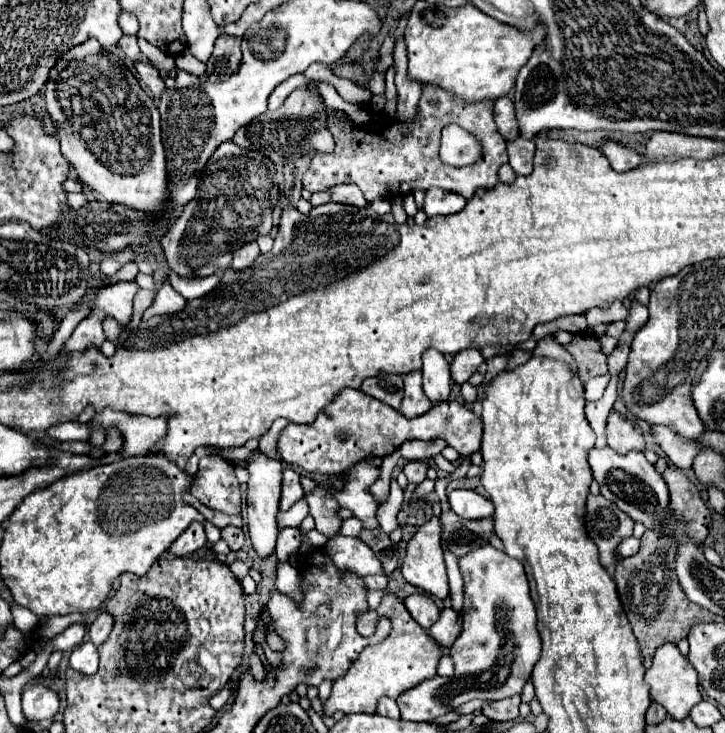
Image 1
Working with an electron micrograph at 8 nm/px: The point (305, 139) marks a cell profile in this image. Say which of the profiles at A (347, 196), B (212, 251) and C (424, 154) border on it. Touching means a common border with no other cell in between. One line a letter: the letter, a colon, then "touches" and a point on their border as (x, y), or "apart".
A: apart
B: touches (256, 150)
C: touches (331, 133)

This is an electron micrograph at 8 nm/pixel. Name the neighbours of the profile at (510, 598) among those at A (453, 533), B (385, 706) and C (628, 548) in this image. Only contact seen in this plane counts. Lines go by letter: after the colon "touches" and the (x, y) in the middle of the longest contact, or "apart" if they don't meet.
A: touches (473, 549)
B: touches (398, 708)
C: apart

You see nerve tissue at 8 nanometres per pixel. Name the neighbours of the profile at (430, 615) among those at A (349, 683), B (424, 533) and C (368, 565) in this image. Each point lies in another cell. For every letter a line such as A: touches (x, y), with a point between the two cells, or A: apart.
A: touches (412, 616)
B: touches (424, 592)
C: apart

